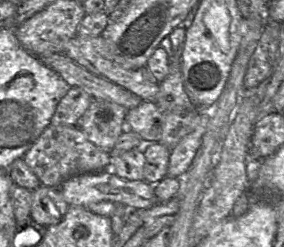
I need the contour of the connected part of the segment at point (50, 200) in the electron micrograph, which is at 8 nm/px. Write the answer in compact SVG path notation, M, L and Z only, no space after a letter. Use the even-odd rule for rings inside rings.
M40 185L31 191L31 218L45 227L61 222L68 211L69 204L60 189Z

